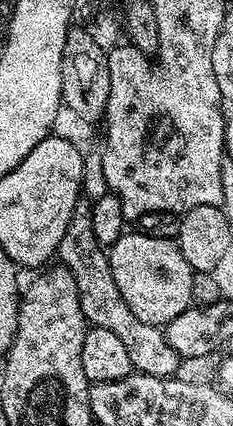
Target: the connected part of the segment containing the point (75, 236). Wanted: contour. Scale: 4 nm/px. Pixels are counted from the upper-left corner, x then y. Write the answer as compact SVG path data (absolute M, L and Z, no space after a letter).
M79 203L75 206L75 214L69 219L69 227L65 227L65 235L61 235L61 243L57 254L61 265L72 273L77 283L77 295L80 297L81 311L88 326L105 327L105 331L113 331L113 335L121 338L128 350L130 363L136 372L153 374L155 377L172 377L179 370L181 358L169 347L167 334L158 325L144 323L137 319L133 311L129 311L129 303L117 291L117 282L113 280L113 267L109 267L108 250L99 244L97 235L93 235L93 223L88 206Z

